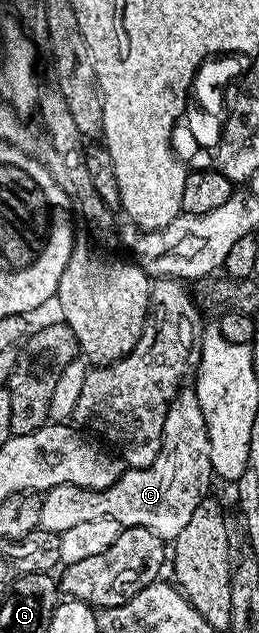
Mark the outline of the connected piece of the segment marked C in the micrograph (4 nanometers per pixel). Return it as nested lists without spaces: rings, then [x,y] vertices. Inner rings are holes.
[[[189,387],[182,388],[176,399],[171,403],[167,411],[167,419],[163,423],[163,439],[161,450],[151,463],[151,467],[142,469],[126,468],[118,481],[109,489],[96,490],[84,489],[78,485],[60,485],[48,490],[41,497],[41,510],[39,511],[39,526],[49,533],[62,533],[71,531],[71,527],[79,523],[87,523],[90,519],[115,519],[123,527],[134,525],[135,527],[147,527],[155,535],[162,539],[175,539],[183,527],[195,515],[195,507],[206,500],[209,489],[209,480],[214,480],[211,463],[211,441],[208,439],[208,427],[204,421],[203,411],[200,409],[199,399],[194,390]]]

